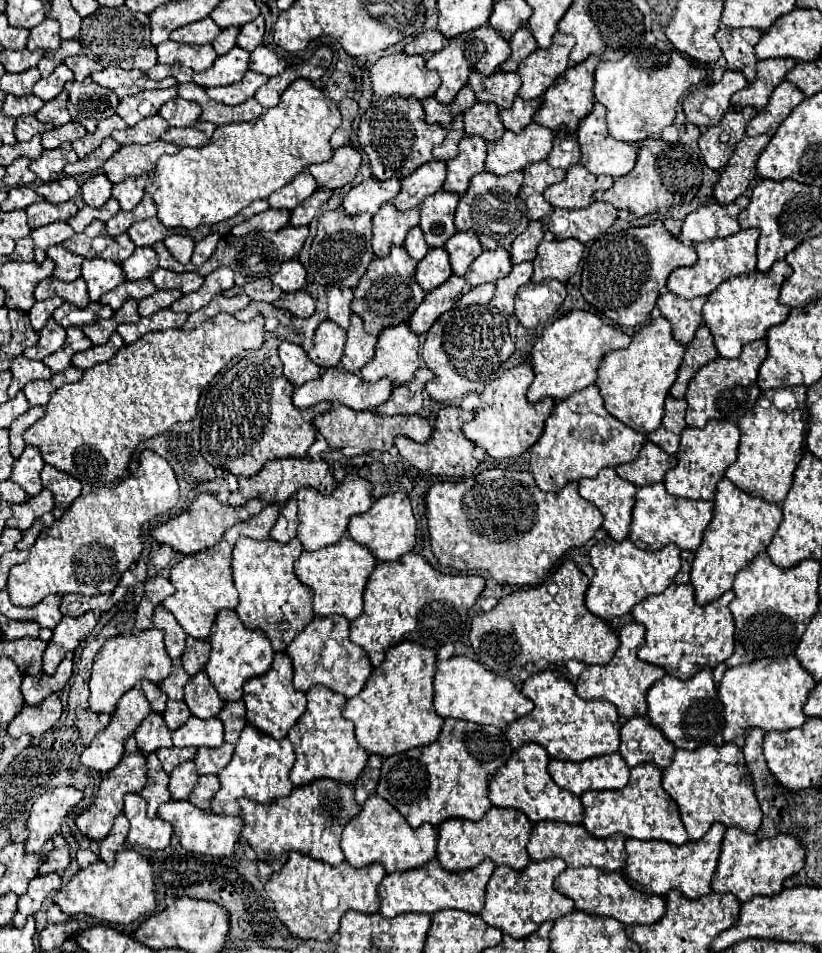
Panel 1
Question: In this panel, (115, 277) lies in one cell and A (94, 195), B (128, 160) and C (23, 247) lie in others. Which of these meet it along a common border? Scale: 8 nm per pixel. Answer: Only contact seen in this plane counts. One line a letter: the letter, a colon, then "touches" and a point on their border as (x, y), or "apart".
A: apart
B: apart
C: apart

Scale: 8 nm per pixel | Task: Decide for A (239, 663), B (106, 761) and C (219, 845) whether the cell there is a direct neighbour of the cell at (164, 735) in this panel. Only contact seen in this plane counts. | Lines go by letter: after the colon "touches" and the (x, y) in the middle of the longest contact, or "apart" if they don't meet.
A: apart
B: touches (141, 722)
C: apart

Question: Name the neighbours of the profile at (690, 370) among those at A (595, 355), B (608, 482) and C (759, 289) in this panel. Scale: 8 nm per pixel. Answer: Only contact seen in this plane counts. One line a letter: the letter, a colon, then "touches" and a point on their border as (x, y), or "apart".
A: apart
B: apart
C: touches (712, 337)

